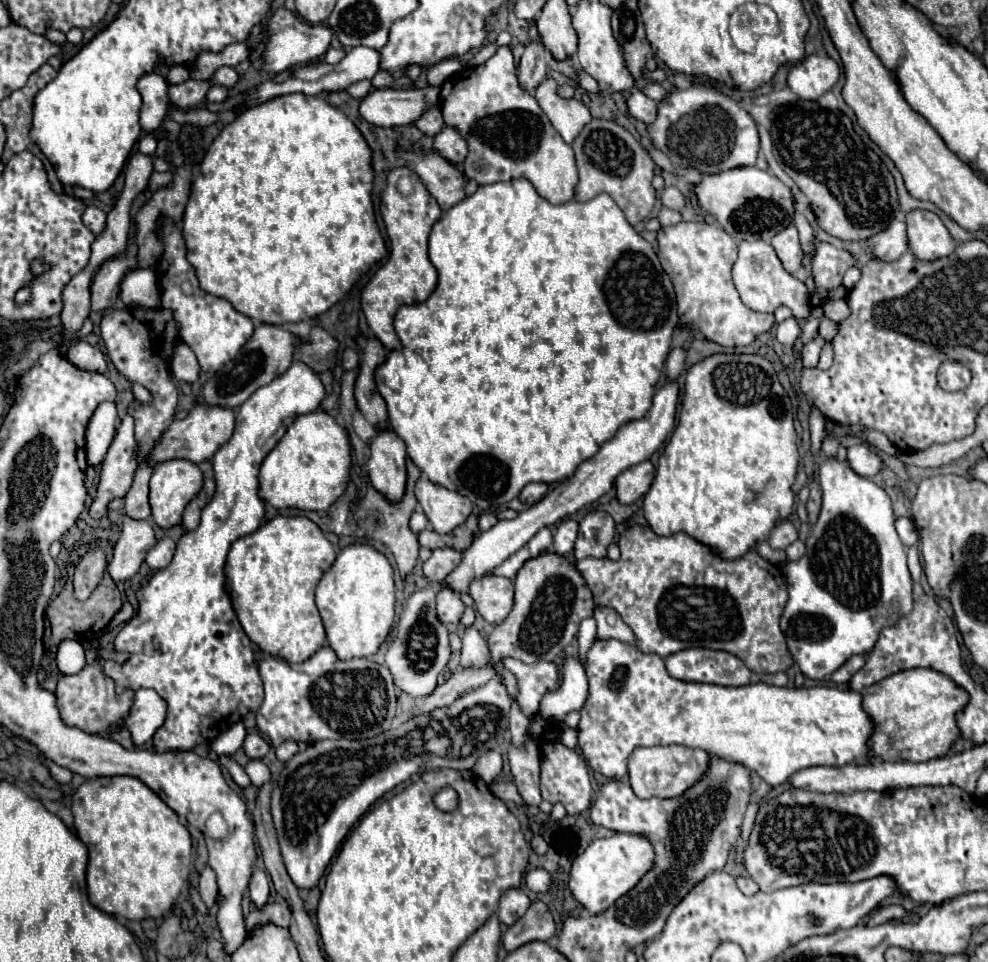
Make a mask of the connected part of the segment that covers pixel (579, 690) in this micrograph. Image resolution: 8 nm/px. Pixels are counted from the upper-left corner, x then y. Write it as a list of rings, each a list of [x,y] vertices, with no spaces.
[[[568,658],[562,666],[562,684],[558,690],[549,692],[541,701],[541,710],[554,712],[556,716],[548,716],[550,720],[564,720],[564,716],[572,710],[582,710],[588,696],[588,680],[584,666],[578,658]]]

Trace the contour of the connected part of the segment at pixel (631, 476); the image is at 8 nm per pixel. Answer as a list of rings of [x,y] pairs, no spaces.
[[[644,460],[636,466],[626,468],[618,478],[616,478],[616,494],[622,504],[632,504],[640,496],[644,496],[654,480],[656,468],[650,460]]]

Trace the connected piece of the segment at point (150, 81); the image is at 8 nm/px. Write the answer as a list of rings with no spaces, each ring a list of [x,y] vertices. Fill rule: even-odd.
[[[148,72],[138,80],[136,88],[144,102],[140,110],[140,126],[146,132],[154,132],[162,124],[168,110],[168,82],[158,72]]]

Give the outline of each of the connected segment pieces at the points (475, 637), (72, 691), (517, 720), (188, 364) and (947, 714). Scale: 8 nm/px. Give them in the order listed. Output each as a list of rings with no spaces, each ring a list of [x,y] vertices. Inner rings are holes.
[[[468,626],[464,630],[464,636],[462,636],[462,656],[460,656],[460,664],[464,668],[470,668],[470,666],[484,666],[488,664],[488,646],[486,646],[486,640],[482,638],[482,634],[474,628],[474,626]]]
[[[92,660],[84,666],[82,672],[74,674],[74,676],[62,676],[58,680],[58,688],[56,688],[56,698],[58,698],[58,710],[62,720],[68,726],[80,728],[86,734],[96,734],[102,738],[110,738],[114,742],[118,742],[120,746],[134,750],[134,742],[130,738],[130,730],[124,726],[124,718],[130,714],[132,702],[134,702],[134,690],[126,688],[122,694],[116,692],[116,684],[110,676],[104,674],[100,660]],[[112,726],[118,726],[116,730],[110,732]]]
[[[514,702],[512,704],[512,710],[510,710],[510,726],[508,726],[508,730],[512,732],[512,742],[516,746],[522,746],[524,744],[524,740],[528,738],[528,728],[530,728],[530,718],[524,716],[520,712],[518,702]]]
[[[178,344],[178,348],[174,348],[174,358],[170,360],[170,368],[176,380],[192,384],[196,380],[200,380],[200,364],[196,360],[196,356],[192,354],[192,350],[186,344]]]
[[[914,668],[892,674],[878,684],[864,690],[864,710],[876,724],[870,738],[870,750],[874,756],[896,762],[926,762],[942,758],[960,738],[956,714],[964,710],[970,696],[952,678],[930,668]]]

